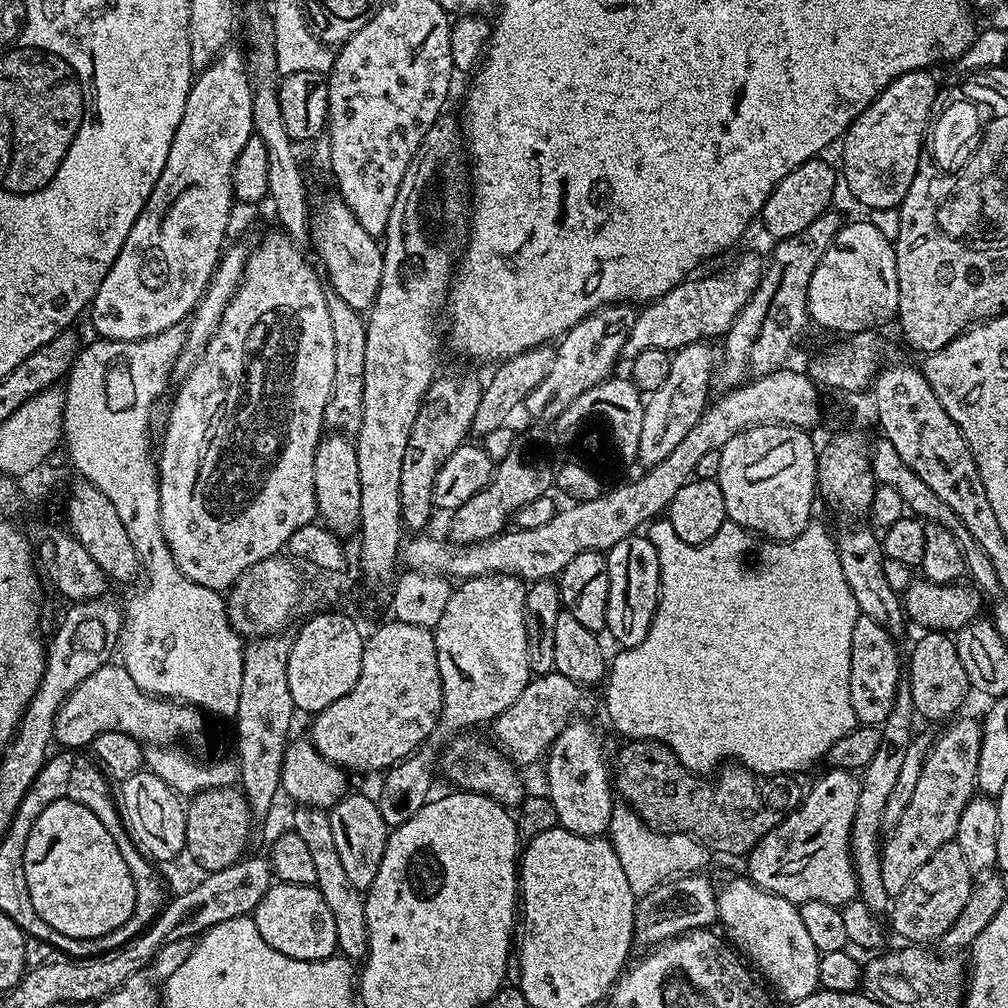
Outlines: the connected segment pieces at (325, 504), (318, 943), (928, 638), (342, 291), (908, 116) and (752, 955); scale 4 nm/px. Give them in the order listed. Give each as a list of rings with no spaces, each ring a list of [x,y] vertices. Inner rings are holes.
[[[328,434],[321,439],[314,458],[314,486],[316,511],[323,527],[339,538],[355,537],[360,526],[362,486],[358,486],[356,445],[349,437],[343,434]]]
[[[273,883],[272,888],[266,890],[262,902],[258,902],[254,919],[258,934],[262,934],[278,954],[286,954],[295,960],[325,960],[337,955],[334,914],[330,914],[326,898],[322,898],[313,885]]]
[[[925,631],[921,636],[924,637],[906,656],[906,683],[910,686],[917,717],[947,721],[961,711],[959,708],[970,693],[966,669],[962,667],[962,658],[958,658],[956,641],[949,633]]]
[[[339,198],[328,200],[324,212],[315,213],[310,224],[310,244],[316,247],[316,256],[320,259],[319,267],[328,271],[326,284],[331,291],[337,292],[349,306],[358,313],[367,313],[376,300],[378,286],[382,282],[382,262],[384,253],[377,237],[366,234],[362,224]]]
[[[919,68],[913,72],[902,74],[898,78],[894,78],[894,82],[890,82],[890,86],[886,86],[878,94],[878,98],[869,108],[862,110],[862,114],[853,124],[848,127],[848,131],[842,137],[842,145],[844,144],[844,172],[842,168],[842,180],[848,183],[848,188],[852,191],[852,196],[860,204],[865,204],[865,209],[874,208],[899,208],[900,203],[906,198],[906,194],[910,190],[910,182],[914,182],[916,171],[918,170],[918,162],[920,161],[920,151],[924,145],[924,137],[928,130],[928,122],[934,115],[934,109],[938,104],[938,95],[936,96],[936,80],[932,77],[931,71]]]
[[[741,878],[728,880],[724,889],[719,889],[716,897],[716,915],[719,923],[724,923],[723,935],[733,948],[751,961],[754,968],[756,963],[755,971],[767,981],[770,988],[772,983],[771,991],[777,997],[780,995],[785,1002],[791,1002],[818,991],[818,966],[822,954],[814,946],[806,925],[802,923],[797,905],[790,903],[786,898],[762,890],[747,878]]]

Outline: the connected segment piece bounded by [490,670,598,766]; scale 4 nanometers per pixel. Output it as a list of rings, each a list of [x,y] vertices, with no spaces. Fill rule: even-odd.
[[[550,671],[544,676],[529,679],[528,684],[514,698],[511,706],[491,721],[490,729],[496,737],[495,743],[501,752],[509,757],[513,764],[523,766],[532,764],[551,749],[558,734],[573,723],[575,712],[592,712],[598,708],[598,696],[591,687],[575,684],[558,671]]]

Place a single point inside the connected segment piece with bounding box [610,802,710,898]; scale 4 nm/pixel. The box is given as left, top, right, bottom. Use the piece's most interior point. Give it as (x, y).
(648, 858)

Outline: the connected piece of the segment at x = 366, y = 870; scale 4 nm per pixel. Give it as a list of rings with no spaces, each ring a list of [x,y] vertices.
[[[356,790],[338,801],[329,812],[330,831],[334,834],[334,846],[338,850],[338,859],[346,869],[350,882],[359,892],[367,893],[368,887],[378,878],[378,866],[382,862],[382,854],[388,845],[390,830],[386,822],[382,822],[382,814],[378,810],[375,799],[371,795],[363,796]]]

